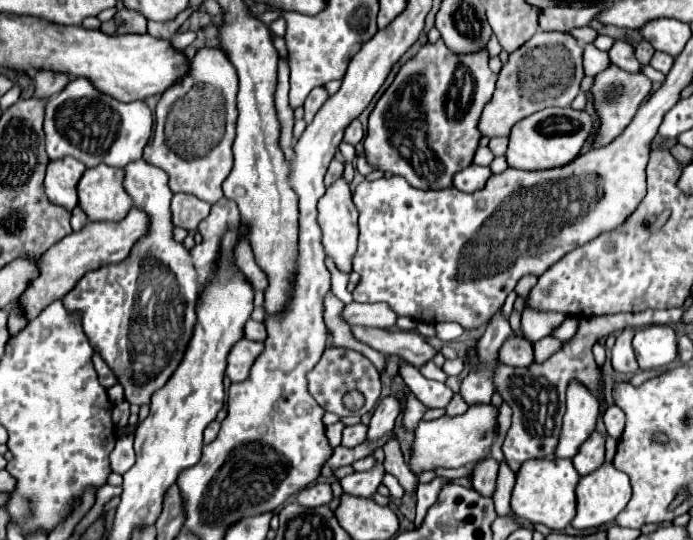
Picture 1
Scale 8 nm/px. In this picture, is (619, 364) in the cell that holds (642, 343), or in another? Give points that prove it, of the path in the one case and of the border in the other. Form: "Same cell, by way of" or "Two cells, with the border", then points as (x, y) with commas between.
Two cells, with the border (637, 330), (632, 341), (632, 347), (635, 353), (635, 358), (637, 359), (639, 365), (639, 370)

